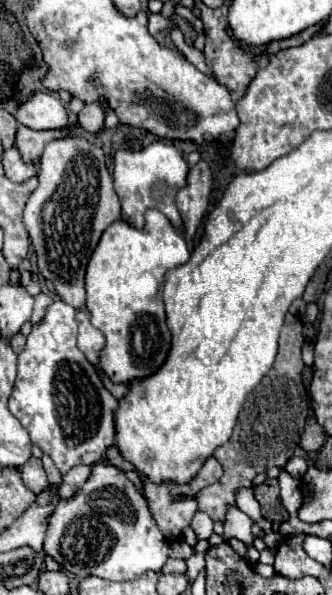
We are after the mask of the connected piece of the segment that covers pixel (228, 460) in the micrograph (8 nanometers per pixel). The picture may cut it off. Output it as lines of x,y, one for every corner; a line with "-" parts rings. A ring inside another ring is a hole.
288,314
282,326
280,350
278,350
272,370
248,396
238,416
238,424
234,428
232,438
220,448
216,448
214,452
214,458
218,458
218,462
224,468
222,478
216,484
210,484
196,494
198,510
206,512
212,520
224,522
226,506
234,504
234,492
242,486
252,486
252,480
256,474
264,472
270,466
284,468
284,464
292,458
294,448
298,446
300,434
304,432
304,422
306,422
308,404
310,404
306,388
302,384
302,368
304,368
302,354
300,354
302,344
304,344
302,322
296,316

